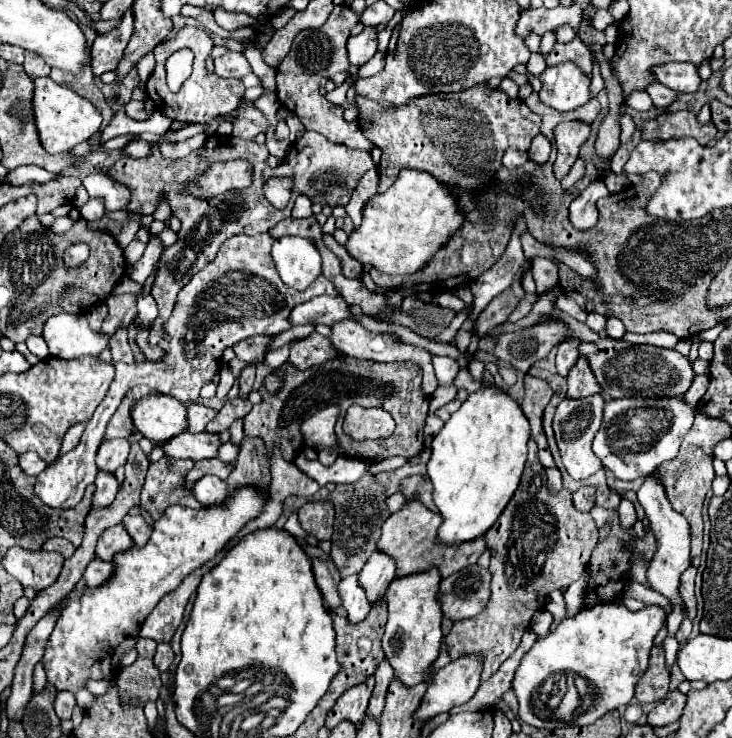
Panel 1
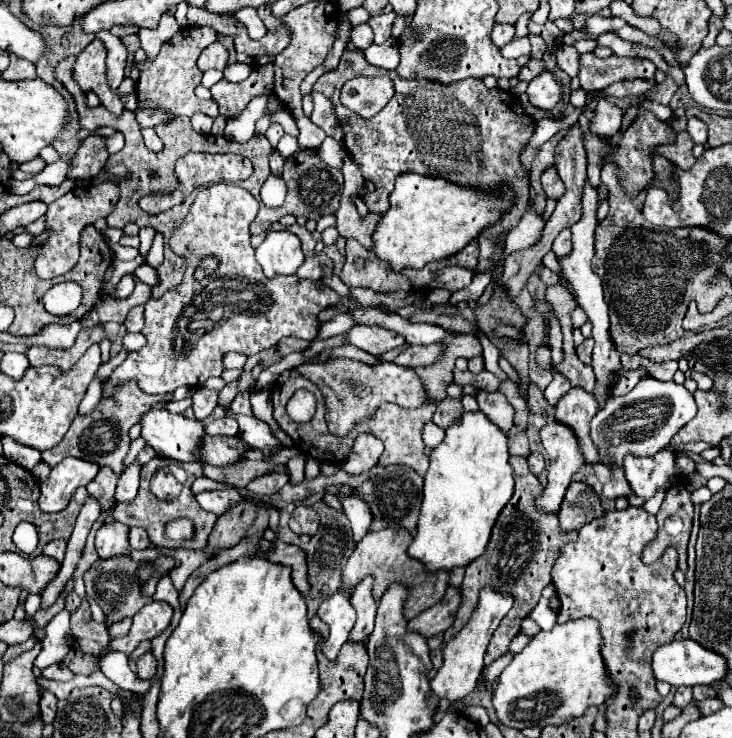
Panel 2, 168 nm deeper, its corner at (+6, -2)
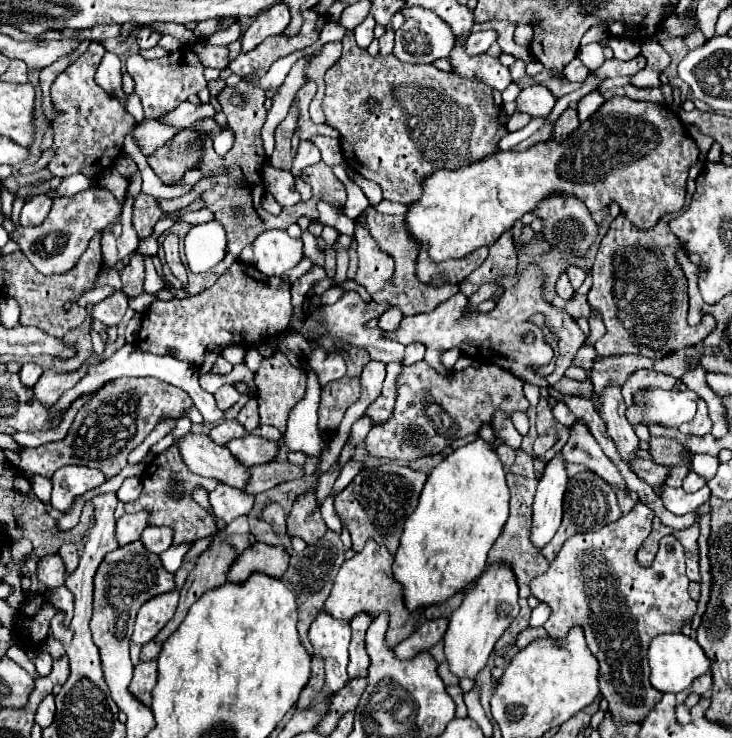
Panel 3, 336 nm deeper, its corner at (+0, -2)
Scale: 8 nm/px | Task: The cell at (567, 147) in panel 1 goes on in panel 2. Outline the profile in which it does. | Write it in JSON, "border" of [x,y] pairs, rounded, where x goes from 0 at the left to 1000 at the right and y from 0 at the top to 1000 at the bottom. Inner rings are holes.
{"border":[[[753,225],[753,228],[747,228],[747,230],[742,233],[739,249],[742,249],[742,257],[745,257],[747,268],[758,268],[758,271],[761,271],[761,268],[766,268],[766,260],[772,260],[769,247],[766,247],[766,241],[761,238],[761,228],[758,228],[758,225]]]}

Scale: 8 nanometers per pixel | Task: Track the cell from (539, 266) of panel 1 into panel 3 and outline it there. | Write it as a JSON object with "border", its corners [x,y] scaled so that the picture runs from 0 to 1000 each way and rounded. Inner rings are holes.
{"border":[[[766,371],[766,377],[761,379],[761,398],[764,398],[764,404],[769,404],[769,407],[780,407],[780,404],[783,404],[783,390],[780,390],[780,385],[777,385],[775,371]]]}

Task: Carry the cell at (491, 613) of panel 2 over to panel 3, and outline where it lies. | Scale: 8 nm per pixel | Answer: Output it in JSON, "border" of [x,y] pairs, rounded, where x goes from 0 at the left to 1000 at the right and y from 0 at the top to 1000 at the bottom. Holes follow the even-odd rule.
{"border":[[[676,762],[657,778],[649,797],[633,805],[630,821],[613,837],[613,851],[608,856],[605,870],[608,870],[608,889],[616,911],[624,913],[627,919],[649,921],[657,905],[663,902],[668,886],[673,883],[676,870],[693,854],[698,840],[706,835],[706,829],[709,829],[709,818],[706,818],[704,778],[695,764]]]}

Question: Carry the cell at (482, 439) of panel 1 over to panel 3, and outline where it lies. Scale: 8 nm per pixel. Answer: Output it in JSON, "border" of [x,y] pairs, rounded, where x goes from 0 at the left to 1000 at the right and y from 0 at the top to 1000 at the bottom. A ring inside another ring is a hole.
{"border":[[[652,593],[624,607],[586,642],[567,694],[556,699],[537,759],[537,783],[551,794],[559,829],[605,818],[657,780],[665,751],[695,699],[695,661],[676,610]]]}

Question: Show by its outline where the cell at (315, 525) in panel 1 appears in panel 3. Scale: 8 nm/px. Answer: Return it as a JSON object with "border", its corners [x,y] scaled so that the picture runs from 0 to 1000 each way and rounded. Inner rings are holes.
{"border":[[[430,669],[408,672],[400,683],[400,691],[392,702],[392,724],[408,726],[417,732],[417,737],[430,737],[441,724],[447,721],[447,713],[439,702]]]}

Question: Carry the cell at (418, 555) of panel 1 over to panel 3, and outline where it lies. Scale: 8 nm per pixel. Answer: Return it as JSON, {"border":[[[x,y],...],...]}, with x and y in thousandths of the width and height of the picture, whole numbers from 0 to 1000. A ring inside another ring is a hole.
{"border":[[[507,734],[499,737],[499,743],[485,751],[480,759],[471,759],[463,778],[458,780],[455,797],[449,810],[444,813],[439,829],[460,837],[460,840],[482,840],[488,832],[499,829],[504,835],[515,835],[520,829],[531,832],[531,851],[529,851],[529,878],[540,878],[548,867],[553,867],[564,856],[564,846],[575,837],[572,829],[556,829],[551,824],[551,799],[545,791],[540,791],[534,780],[534,748],[529,748],[523,740]]]}

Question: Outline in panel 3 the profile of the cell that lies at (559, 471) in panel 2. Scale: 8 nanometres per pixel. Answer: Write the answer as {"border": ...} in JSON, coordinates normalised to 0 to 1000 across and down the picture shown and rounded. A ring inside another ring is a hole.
{"border":[[[761,615],[745,634],[736,661],[728,680],[728,710],[725,710],[725,734],[731,743],[750,737],[758,726],[766,696],[769,696],[769,669],[775,659],[775,642],[769,631],[769,615]]]}

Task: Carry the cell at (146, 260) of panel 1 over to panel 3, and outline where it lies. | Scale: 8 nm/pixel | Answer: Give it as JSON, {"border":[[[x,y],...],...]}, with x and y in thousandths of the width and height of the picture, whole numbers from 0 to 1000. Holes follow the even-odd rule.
{"border":[[[160,393],[154,401],[138,407],[135,412],[127,415],[124,431],[141,436],[143,442],[154,442],[154,439],[163,439],[163,436],[165,436],[165,431],[168,431],[168,425],[171,425],[173,417],[176,417],[176,415],[173,415],[173,401],[171,401],[171,396]]]}

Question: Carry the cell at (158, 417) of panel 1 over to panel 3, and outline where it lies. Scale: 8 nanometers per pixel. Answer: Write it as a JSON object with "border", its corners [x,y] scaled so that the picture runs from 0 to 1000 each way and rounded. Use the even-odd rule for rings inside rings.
{"border":[[[255,588],[239,599],[255,634],[272,645],[294,648],[310,659],[335,664],[343,645],[340,631],[329,629],[310,604],[294,602],[286,591]]]}

